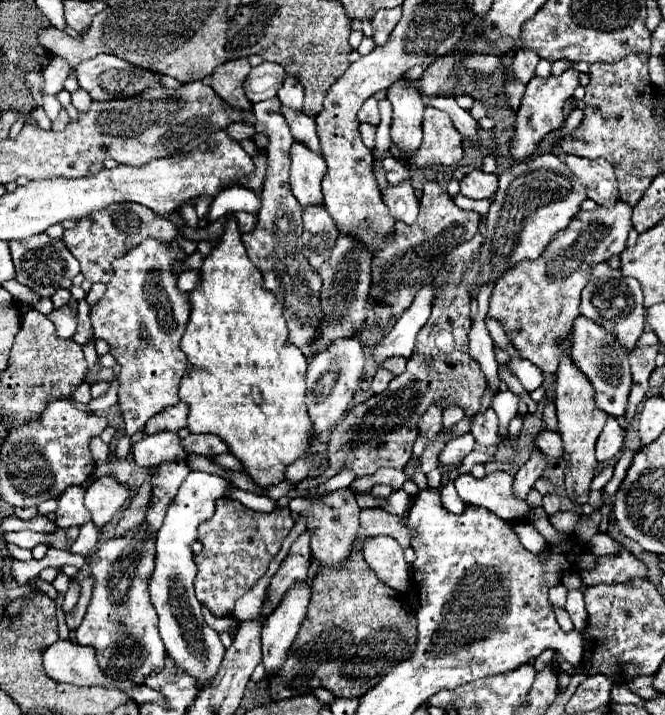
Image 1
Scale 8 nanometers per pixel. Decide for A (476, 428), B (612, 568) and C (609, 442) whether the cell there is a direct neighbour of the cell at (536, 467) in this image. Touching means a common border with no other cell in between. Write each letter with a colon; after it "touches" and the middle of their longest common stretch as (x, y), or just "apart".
A: apart
B: apart
C: apart

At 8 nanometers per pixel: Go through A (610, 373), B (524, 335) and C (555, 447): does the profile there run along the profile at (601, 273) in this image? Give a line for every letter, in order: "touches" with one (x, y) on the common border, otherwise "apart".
A: touches (606, 329)
B: touches (586, 283)
C: apart

